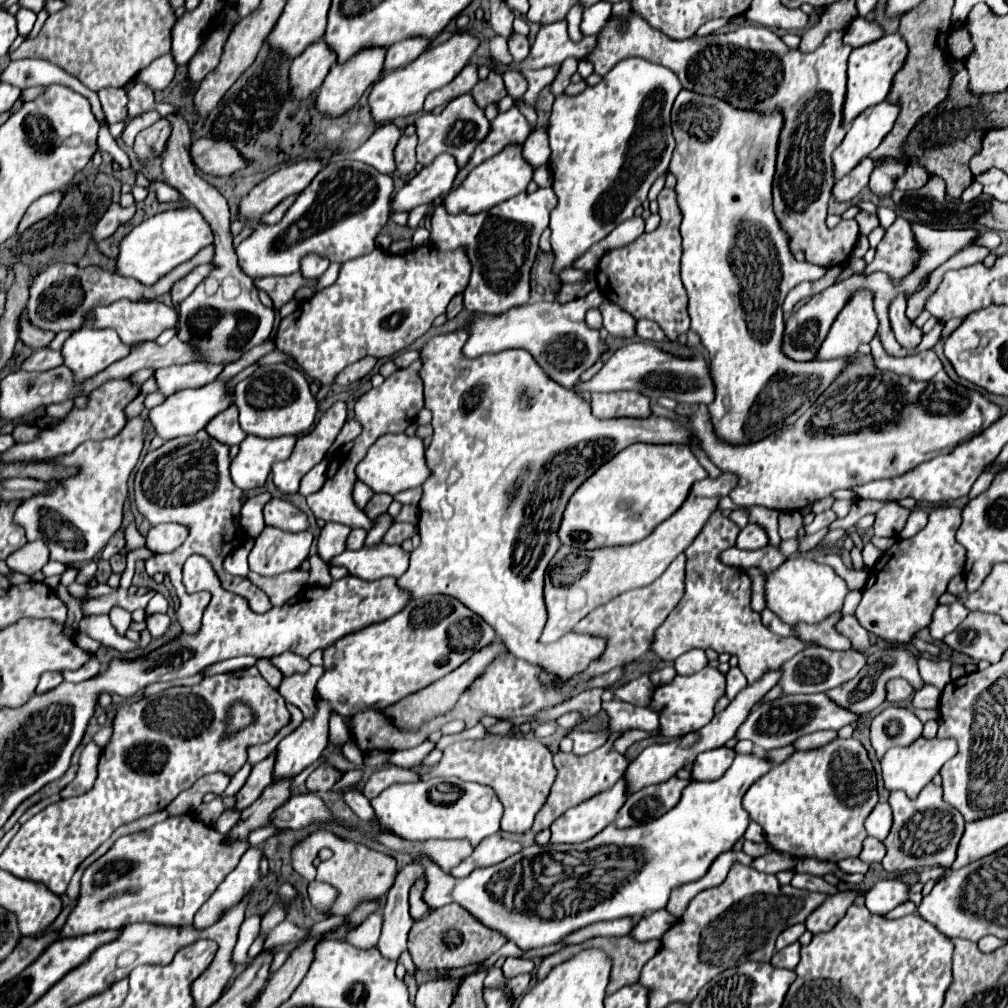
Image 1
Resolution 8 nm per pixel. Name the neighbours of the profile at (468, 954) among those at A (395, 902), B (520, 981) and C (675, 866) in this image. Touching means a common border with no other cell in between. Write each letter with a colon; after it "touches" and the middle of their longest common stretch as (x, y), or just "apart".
A: touches (407, 936)
B: apart
C: touches (474, 917)

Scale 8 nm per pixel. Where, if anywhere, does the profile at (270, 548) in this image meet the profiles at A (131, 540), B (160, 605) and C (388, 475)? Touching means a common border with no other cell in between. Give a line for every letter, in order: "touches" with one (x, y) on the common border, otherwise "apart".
A: apart
B: apart
C: apart

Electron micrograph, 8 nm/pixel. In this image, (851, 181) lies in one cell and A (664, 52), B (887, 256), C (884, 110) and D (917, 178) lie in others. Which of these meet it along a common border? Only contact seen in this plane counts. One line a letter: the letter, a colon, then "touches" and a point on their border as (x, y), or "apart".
A: touches (831, 191)
B: apart
C: touches (852, 168)
D: apart

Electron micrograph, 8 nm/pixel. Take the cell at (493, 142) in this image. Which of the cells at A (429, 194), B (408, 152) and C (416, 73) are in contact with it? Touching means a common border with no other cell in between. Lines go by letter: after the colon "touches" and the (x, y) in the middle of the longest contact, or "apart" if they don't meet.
A: touches (454, 179)
B: apart
C: apart

